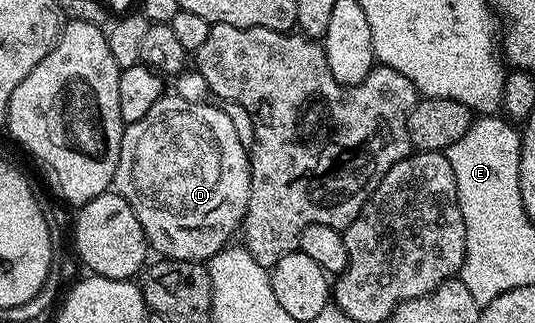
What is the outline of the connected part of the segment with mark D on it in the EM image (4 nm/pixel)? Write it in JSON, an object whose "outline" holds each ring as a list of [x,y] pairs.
{"outline":[[[164,95],[159,98],[157,103],[153,103],[153,107],[149,107],[149,111],[145,111],[145,115],[140,121],[130,122],[124,128],[123,138],[121,139],[121,155],[117,163],[113,185],[120,195],[130,200],[132,209],[141,211],[142,216],[140,216],[139,222],[147,236],[147,244],[154,252],[155,249],[159,252],[158,256],[160,258],[173,261],[206,263],[210,261],[211,256],[217,251],[221,251],[234,238],[231,237],[234,233],[236,236],[240,232],[243,217],[247,214],[249,191],[251,190],[251,158],[249,149],[248,146],[241,143],[241,139],[237,139],[237,131],[233,128],[233,122],[230,121],[229,115],[225,115],[225,111],[218,104],[202,105],[199,101],[186,101],[183,97]]]}

